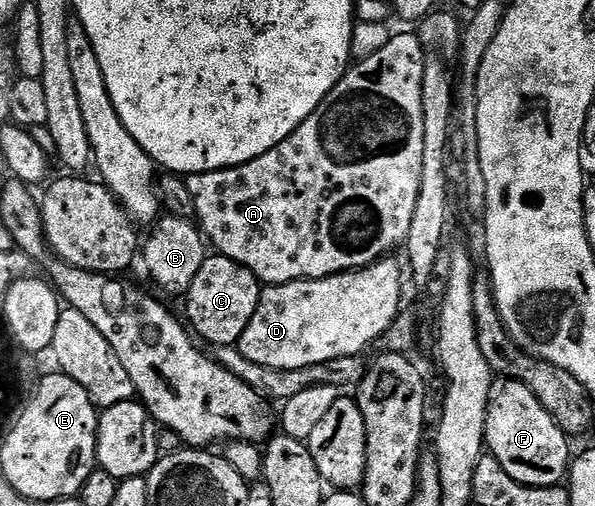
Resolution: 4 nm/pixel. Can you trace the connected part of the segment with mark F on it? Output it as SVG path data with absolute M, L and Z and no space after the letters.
M495 378L488 401L486 447L517 483L529 487L557 487L567 478L572 462L571 440L556 425L540 401L520 381Z

